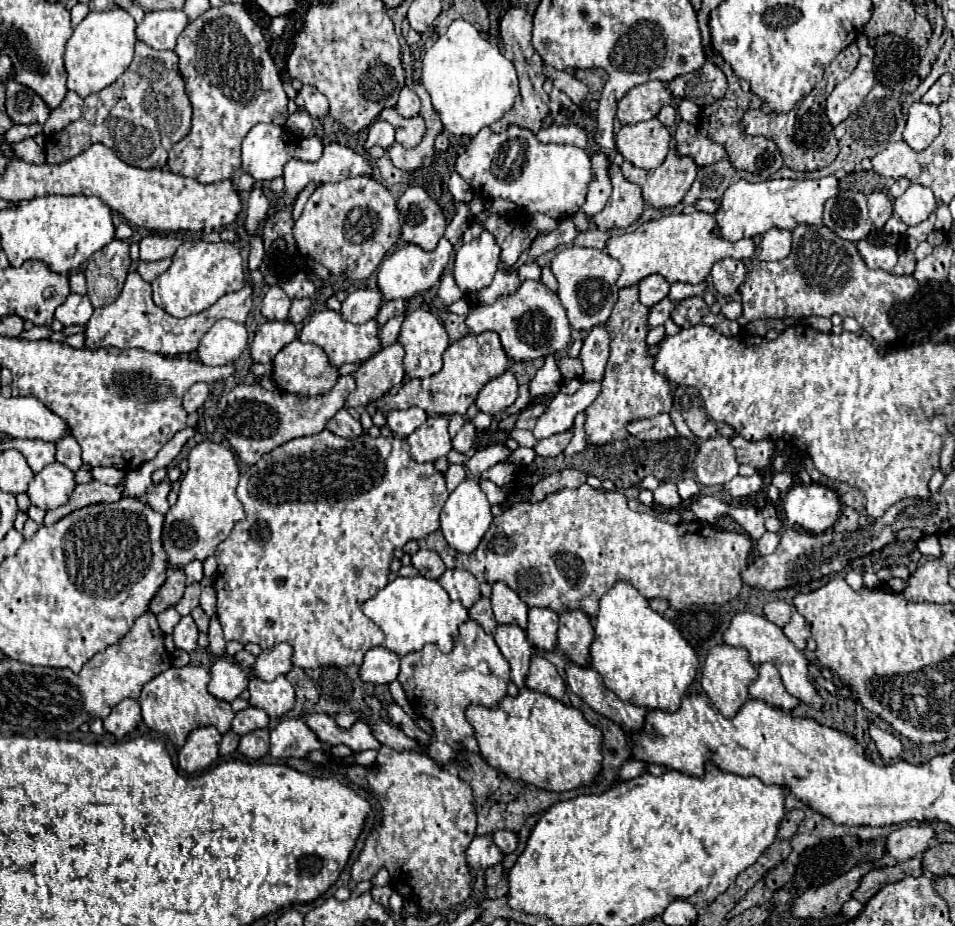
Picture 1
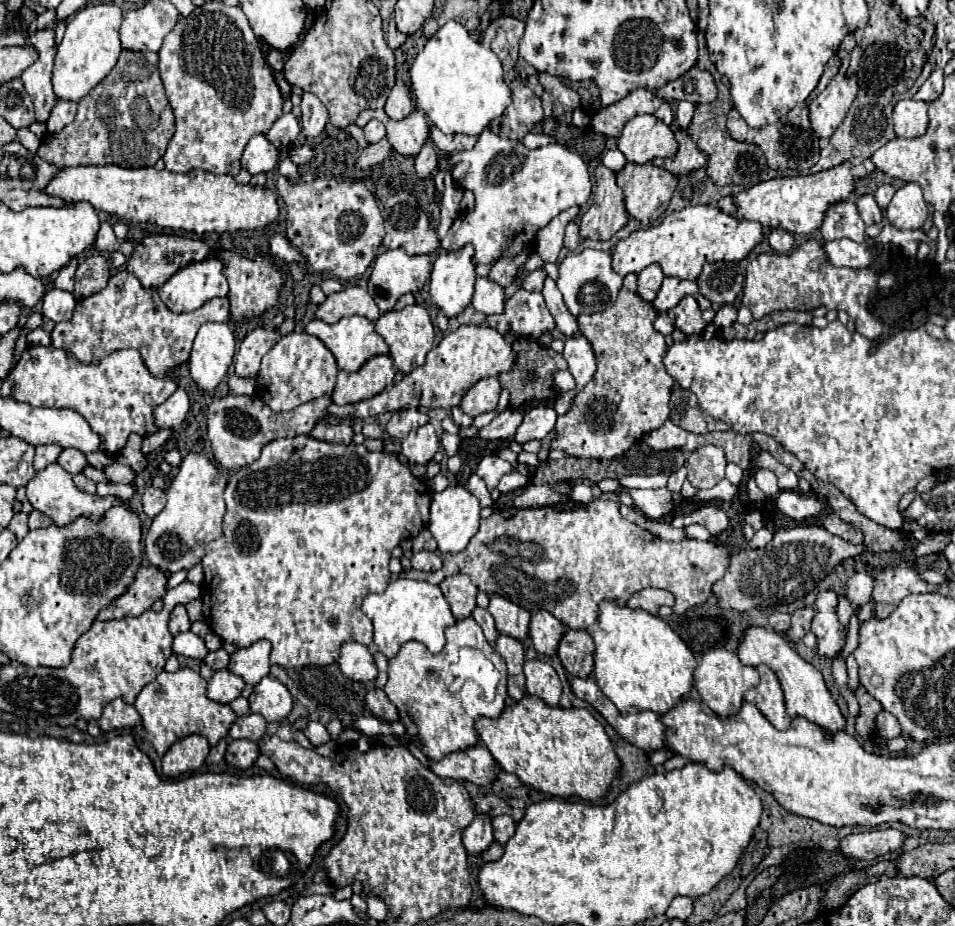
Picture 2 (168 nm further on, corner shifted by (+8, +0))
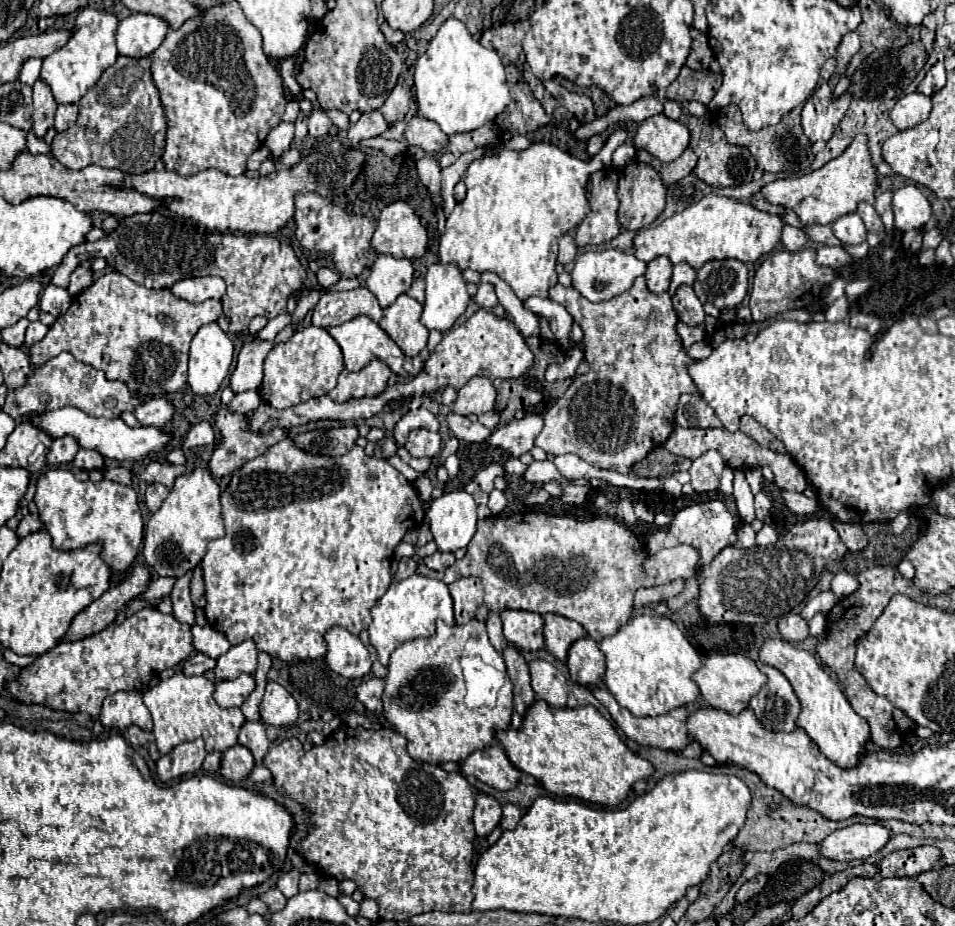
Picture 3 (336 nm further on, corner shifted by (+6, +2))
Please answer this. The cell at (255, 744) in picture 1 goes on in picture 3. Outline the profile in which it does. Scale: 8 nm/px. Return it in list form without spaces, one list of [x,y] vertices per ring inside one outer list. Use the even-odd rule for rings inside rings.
[[[236,744],[232,748],[228,748],[224,754],[222,754],[222,766],[220,766],[220,772],[232,780],[232,782],[240,782],[244,780],[252,768],[254,768],[254,756],[252,752],[242,746],[242,744]]]

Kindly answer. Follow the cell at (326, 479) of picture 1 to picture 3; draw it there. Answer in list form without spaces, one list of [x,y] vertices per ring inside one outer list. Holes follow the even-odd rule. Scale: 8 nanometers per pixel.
[[[284,438],[282,442],[268,448],[266,454],[248,460],[240,470],[232,472],[232,480],[228,488],[222,492],[222,518],[226,526],[224,538],[210,540],[206,554],[200,562],[204,570],[204,582],[206,582],[206,620],[212,628],[222,632],[230,644],[240,644],[246,638],[252,638],[258,646],[258,650],[270,654],[272,658],[280,660],[318,660],[326,656],[326,632],[334,626],[346,628],[350,634],[358,636],[362,630],[366,630],[372,622],[370,608],[376,604],[376,600],[386,592],[386,588],[392,582],[390,574],[390,562],[394,556],[394,548],[404,538],[404,534],[412,528],[420,528],[424,522],[424,502],[420,500],[416,488],[412,482],[408,482],[388,460],[366,456],[364,448],[354,446],[344,456],[322,456],[322,454],[310,454],[294,444],[292,438]]]

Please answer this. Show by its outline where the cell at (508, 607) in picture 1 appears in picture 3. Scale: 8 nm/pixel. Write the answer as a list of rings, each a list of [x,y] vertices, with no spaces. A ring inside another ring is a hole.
[[[508,608],[500,612],[500,618],[504,624],[506,640],[514,644],[518,650],[532,652],[544,648],[544,636],[542,636],[544,620],[540,614]]]

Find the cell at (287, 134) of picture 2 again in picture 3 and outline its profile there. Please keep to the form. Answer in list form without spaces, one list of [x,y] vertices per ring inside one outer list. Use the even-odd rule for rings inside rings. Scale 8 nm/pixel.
[[[280,122],[276,128],[270,130],[264,144],[268,144],[274,158],[280,158],[286,150],[290,150],[294,140],[294,122]]]

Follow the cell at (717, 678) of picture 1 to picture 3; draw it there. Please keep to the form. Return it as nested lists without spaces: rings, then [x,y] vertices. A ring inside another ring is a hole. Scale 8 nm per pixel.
[[[710,654],[706,658],[704,666],[694,672],[692,680],[698,684],[704,700],[712,708],[726,710],[728,714],[736,716],[748,706],[750,698],[762,688],[762,684],[766,682],[766,676],[758,670],[756,662],[750,660],[748,656],[742,656],[742,654]]]

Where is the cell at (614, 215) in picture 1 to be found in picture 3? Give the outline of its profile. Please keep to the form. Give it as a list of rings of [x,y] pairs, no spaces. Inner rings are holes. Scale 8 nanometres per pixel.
[[[604,168],[592,174],[590,216],[576,228],[576,244],[604,244],[620,234],[618,222],[618,174]]]

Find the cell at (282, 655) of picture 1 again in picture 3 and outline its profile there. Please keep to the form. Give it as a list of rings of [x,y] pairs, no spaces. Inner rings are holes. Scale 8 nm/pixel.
[[[246,640],[238,646],[232,646],[226,654],[216,660],[216,680],[232,680],[238,678],[242,672],[254,674],[258,666],[258,648],[254,640]]]

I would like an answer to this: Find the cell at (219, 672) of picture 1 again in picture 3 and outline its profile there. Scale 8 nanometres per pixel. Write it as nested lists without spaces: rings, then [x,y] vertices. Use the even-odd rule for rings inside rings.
[[[240,674],[234,680],[218,680],[214,700],[222,708],[232,708],[232,706],[240,708],[252,690],[254,690],[254,678],[248,674]]]

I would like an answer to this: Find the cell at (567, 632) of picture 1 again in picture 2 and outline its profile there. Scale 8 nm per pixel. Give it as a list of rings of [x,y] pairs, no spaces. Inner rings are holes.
[[[566,630],[558,646],[558,658],[576,678],[588,678],[594,670],[594,640],[586,630]]]

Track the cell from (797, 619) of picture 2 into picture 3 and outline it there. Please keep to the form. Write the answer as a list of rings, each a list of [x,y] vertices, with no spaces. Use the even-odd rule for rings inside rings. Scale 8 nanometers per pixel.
[[[832,590],[820,592],[820,594],[814,596],[812,600],[808,600],[808,604],[802,608],[802,614],[800,614],[800,616],[802,616],[804,620],[812,620],[814,614],[818,614],[818,612],[822,612],[824,616],[828,616],[836,602],[838,602],[838,596],[836,596]]]

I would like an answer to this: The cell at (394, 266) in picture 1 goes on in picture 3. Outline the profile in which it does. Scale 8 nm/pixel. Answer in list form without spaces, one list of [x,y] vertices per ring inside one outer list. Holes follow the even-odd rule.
[[[378,254],[366,288],[378,298],[382,308],[388,308],[400,294],[404,294],[414,280],[414,264],[408,258],[394,258]]]

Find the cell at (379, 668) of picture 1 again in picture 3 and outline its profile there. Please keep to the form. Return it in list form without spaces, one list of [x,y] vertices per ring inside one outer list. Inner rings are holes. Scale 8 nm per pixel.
[[[336,626],[328,630],[326,642],[326,664],[330,670],[346,678],[364,678],[370,672],[372,660],[358,636],[352,636],[346,628]]]

